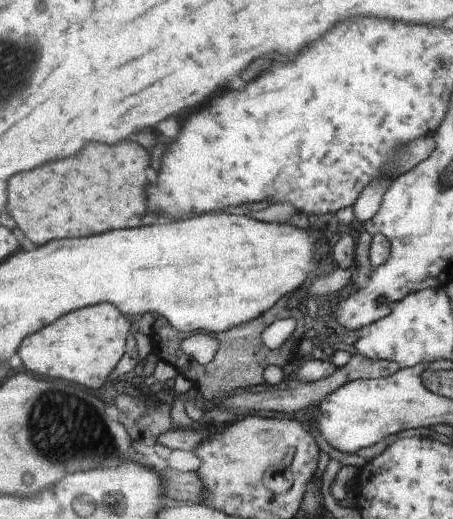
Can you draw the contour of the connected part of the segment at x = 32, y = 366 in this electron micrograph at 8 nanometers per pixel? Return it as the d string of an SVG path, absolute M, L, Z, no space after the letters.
M96 303L69 312L48 326L29 335L18 351L23 370L48 379L69 380L86 388L100 388L123 357L127 336L133 328L110 303Z

